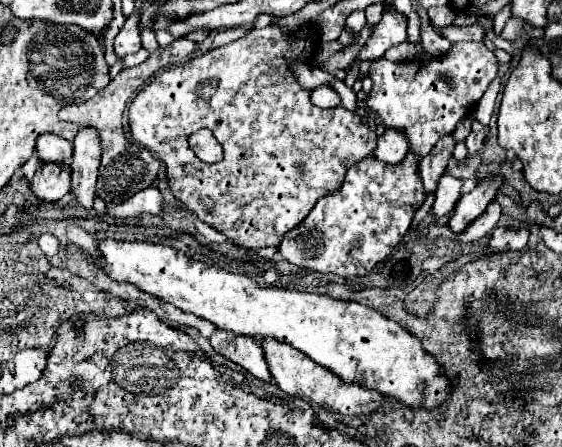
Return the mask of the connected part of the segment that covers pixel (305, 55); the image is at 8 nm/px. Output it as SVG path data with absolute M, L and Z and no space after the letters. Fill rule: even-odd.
M265 27L265 29L251 29L245 37L229 43L229 45L223 45L219 49L213 49L213 51L207 51L205 55L201 57L195 57L191 59L189 63L185 65L179 65L179 67L173 67L173 69L165 69L161 71L159 75L153 77L153 81L141 89L137 93L137 97L133 99L131 107L129 107L129 129L131 129L131 139L135 143L141 143L145 145L155 157L159 157L165 165L167 165L167 181L169 181L169 187L173 191L173 195L193 213L197 215L201 221L205 221L207 225L215 227L217 231L221 231L225 237L229 237L231 241L235 241L237 245L245 247L245 249L261 249L261 247L277 247L279 245L279 237L283 233L287 233L287 229L293 229L295 225L299 225L299 221L303 221L303 217L313 209L315 201L321 199L323 195L329 195L333 193L335 189L339 189L339 185L343 183L343 177L345 177L345 171L355 165L355 161L361 161L365 155L373 155L371 149L375 149L375 131L371 131L367 125L361 123L361 117L357 117L357 113L353 111L347 111L343 107L333 107L333 109L319 109L315 107L311 101L309 101L309 91L301 89L297 79L293 77L291 69L289 69L289 63L293 59L309 59L311 53L315 51L315 43L319 41L319 35L315 33L315 27L305 27L301 29L301 37L297 33L283 33L279 31L277 27ZM199 129L211 129L215 139L223 145L223 161L221 163L203 163L189 147L187 139L191 133L199 131Z

